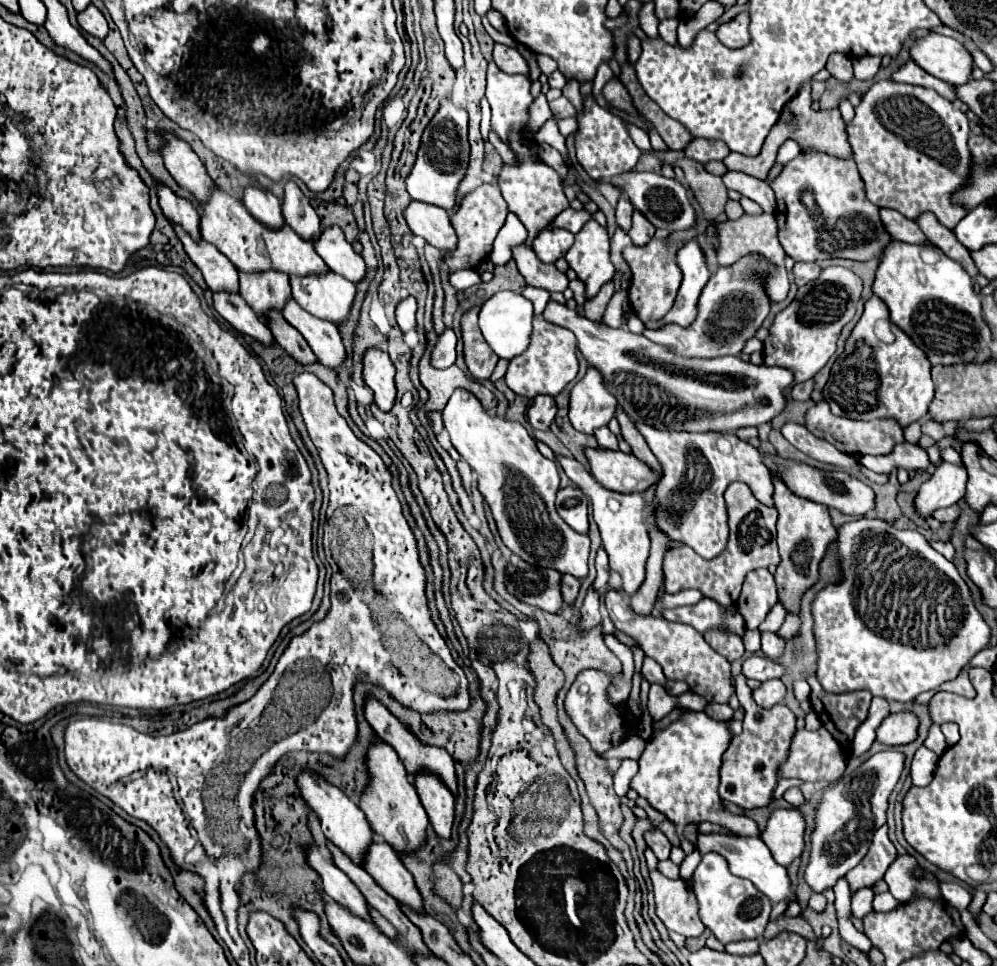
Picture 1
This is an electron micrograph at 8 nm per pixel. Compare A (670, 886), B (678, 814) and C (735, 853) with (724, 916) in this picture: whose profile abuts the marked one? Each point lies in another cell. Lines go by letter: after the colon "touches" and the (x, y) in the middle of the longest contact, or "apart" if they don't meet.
A: touches (697, 904)
B: apart
C: touches (726, 861)

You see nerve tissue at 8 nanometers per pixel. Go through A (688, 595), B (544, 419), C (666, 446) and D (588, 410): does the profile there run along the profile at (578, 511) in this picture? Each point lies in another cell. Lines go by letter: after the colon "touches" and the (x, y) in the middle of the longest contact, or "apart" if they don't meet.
A: apart
B: apart
C: apart
D: apart

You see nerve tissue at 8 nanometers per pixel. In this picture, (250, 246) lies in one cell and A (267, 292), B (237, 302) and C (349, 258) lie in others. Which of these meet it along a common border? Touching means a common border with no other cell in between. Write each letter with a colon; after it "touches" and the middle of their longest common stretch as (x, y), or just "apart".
A: touches (265, 270)
B: apart
C: touches (319, 255)

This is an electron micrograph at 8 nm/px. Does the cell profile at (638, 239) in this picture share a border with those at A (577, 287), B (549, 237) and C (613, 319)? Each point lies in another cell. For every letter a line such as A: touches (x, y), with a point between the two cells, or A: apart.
A: apart
B: apart
C: apart

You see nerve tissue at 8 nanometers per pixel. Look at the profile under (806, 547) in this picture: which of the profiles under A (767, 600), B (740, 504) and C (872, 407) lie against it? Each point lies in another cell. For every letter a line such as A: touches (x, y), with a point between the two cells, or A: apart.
A: touches (776, 588)
B: touches (776, 523)
C: apart

